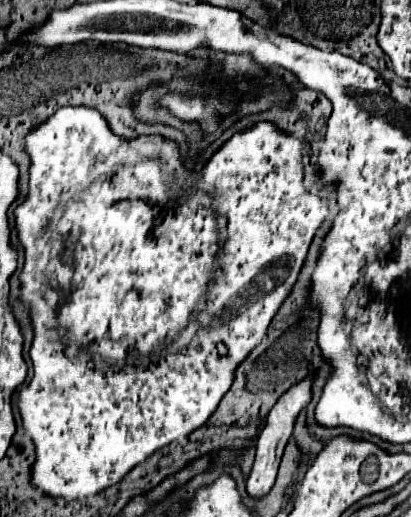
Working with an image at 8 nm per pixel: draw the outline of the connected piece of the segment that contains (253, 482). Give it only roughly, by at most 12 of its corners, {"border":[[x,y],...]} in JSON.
{"border":[[302,380],[268,414],[246,480],[260,498],[272,488],[298,412],[310,402]]}

